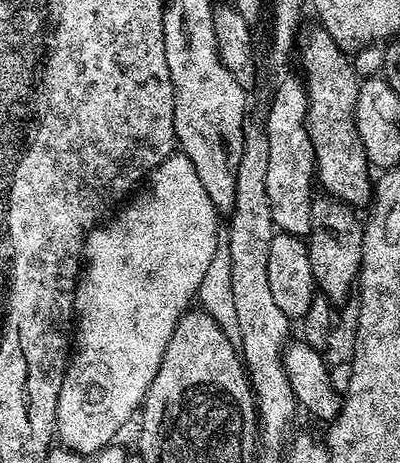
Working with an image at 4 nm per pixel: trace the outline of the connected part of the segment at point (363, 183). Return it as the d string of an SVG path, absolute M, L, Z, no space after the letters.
M318 22L302 25L296 34L294 47L297 56L299 54L302 79L307 89L307 126L315 151L314 175L319 184L323 183L322 191L326 195L350 206L370 205L373 172L367 163L365 146L361 146L361 134L357 134L355 107L361 80L356 75L352 57L343 52L333 38L329 38L329 30Z

